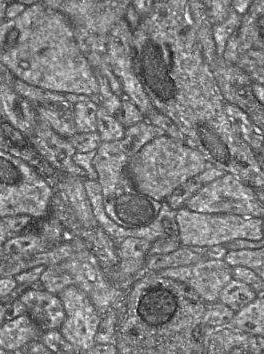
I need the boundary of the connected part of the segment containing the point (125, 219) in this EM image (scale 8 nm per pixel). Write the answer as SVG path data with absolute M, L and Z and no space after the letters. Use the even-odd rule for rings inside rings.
M142 120L125 128L122 139L110 142L101 142L92 164L98 173L98 181L102 186L103 204L106 214L115 223L125 228L140 228L152 223L161 208L161 202L141 193L136 188L127 173L130 159L151 140L166 135L166 132L147 120Z

